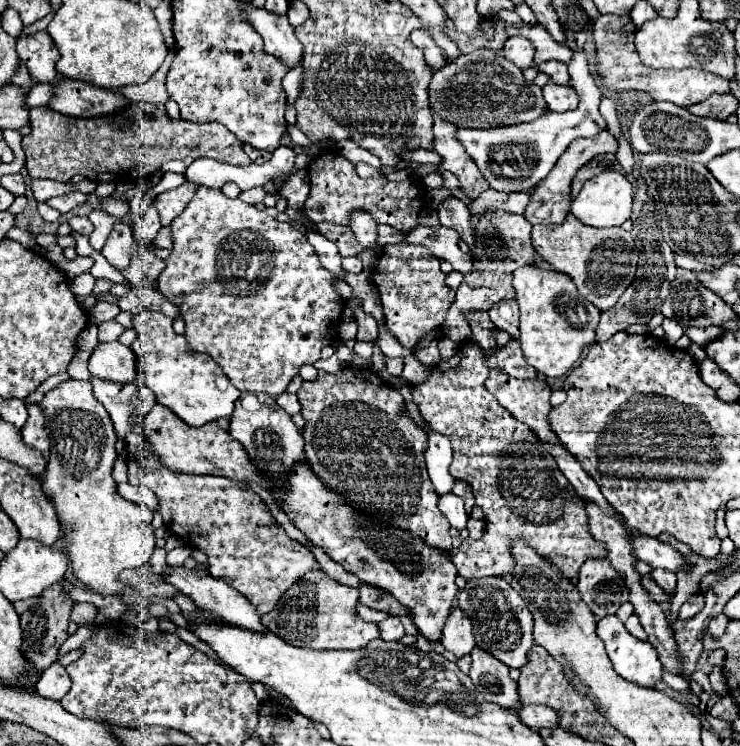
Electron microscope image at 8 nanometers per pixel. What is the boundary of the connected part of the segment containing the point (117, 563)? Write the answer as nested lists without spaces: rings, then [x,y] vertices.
[[[64,381],[50,389],[40,401],[40,409],[46,419],[46,431],[50,437],[50,461],[46,465],[42,491],[54,503],[56,515],[62,525],[62,543],[66,547],[66,555],[72,561],[74,575],[78,581],[94,593],[102,597],[118,595],[126,589],[126,583],[120,581],[120,573],[124,569],[136,569],[150,561],[156,545],[156,537],[152,531],[152,511],[122,499],[116,493],[116,481],[112,479],[112,467],[116,461],[116,433],[104,405],[94,397],[90,381]]]

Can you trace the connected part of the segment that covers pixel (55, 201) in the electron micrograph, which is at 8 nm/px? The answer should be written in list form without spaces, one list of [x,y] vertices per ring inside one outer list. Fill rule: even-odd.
[[[72,191],[72,193],[68,193],[68,195],[52,197],[52,199],[48,199],[46,203],[48,203],[52,209],[60,211],[60,213],[68,213],[68,211],[74,209],[78,203],[86,203],[86,201],[88,201],[88,195],[86,195],[86,193],[82,193],[82,191]]]

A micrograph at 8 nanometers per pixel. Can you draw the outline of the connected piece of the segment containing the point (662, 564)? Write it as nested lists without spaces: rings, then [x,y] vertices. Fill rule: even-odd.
[[[626,529],[626,533],[634,545],[634,555],[640,561],[648,563],[650,567],[660,567],[660,569],[666,569],[672,573],[688,571],[690,563],[672,545],[662,543],[656,537],[638,537],[638,533],[634,533],[634,529]]]

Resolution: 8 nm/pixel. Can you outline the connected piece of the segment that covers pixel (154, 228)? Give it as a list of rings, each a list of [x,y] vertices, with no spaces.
[[[154,207],[148,209],[146,215],[140,221],[136,221],[136,225],[134,225],[136,241],[144,243],[144,245],[150,245],[154,241],[154,237],[156,237],[160,227],[162,225],[160,225],[160,219],[158,219],[158,209],[154,209]]]

